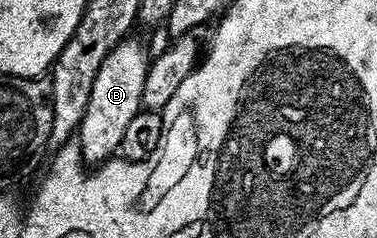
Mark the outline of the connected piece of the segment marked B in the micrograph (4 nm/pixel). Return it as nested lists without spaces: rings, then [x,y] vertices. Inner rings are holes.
[[[133,40],[120,41],[111,51],[111,55],[103,59],[99,75],[95,75],[95,84],[91,88],[90,99],[79,128],[81,156],[86,162],[100,163],[110,160],[120,150],[123,134],[126,133],[131,119],[142,112],[143,83],[147,83],[151,53],[145,50],[143,42]]]

